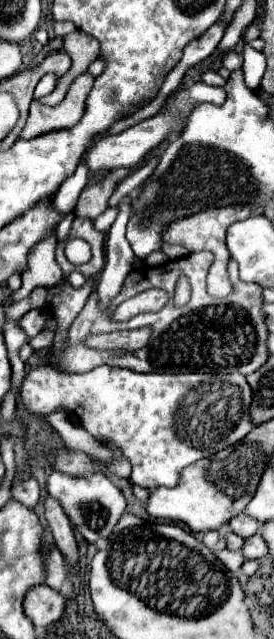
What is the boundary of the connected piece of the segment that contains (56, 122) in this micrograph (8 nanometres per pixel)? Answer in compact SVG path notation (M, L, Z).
M84 72L72 82L62 104L44 106L44 104L38 104L34 100L30 106L28 122L26 122L20 138L28 140L28 138L36 138L36 136L46 134L46 132L64 130L64 128L78 124L80 118L84 116L86 98L88 98L88 92L92 90L92 84L94 84L94 76Z

